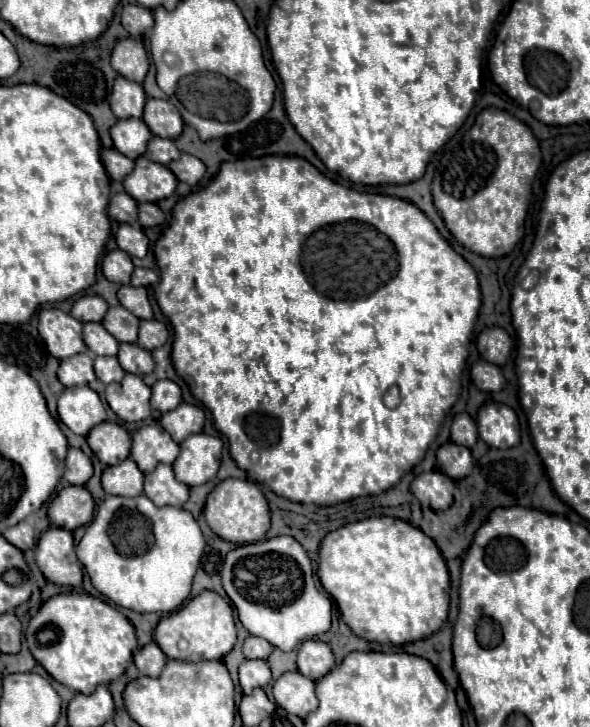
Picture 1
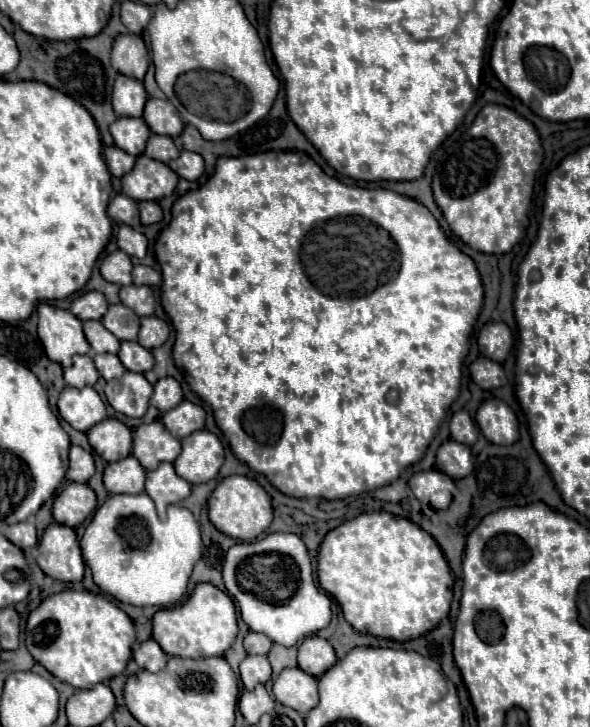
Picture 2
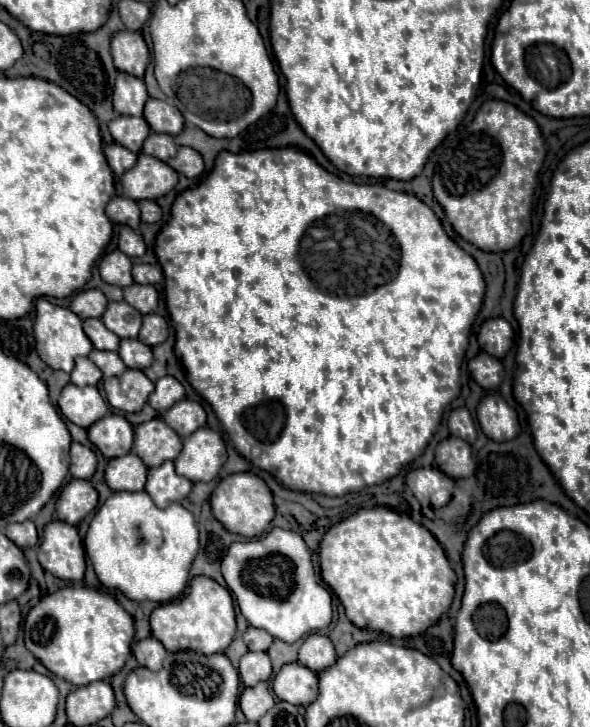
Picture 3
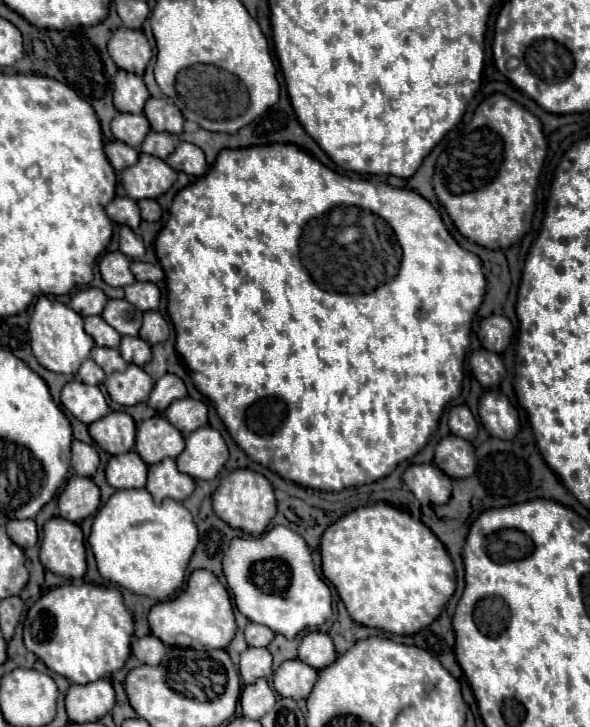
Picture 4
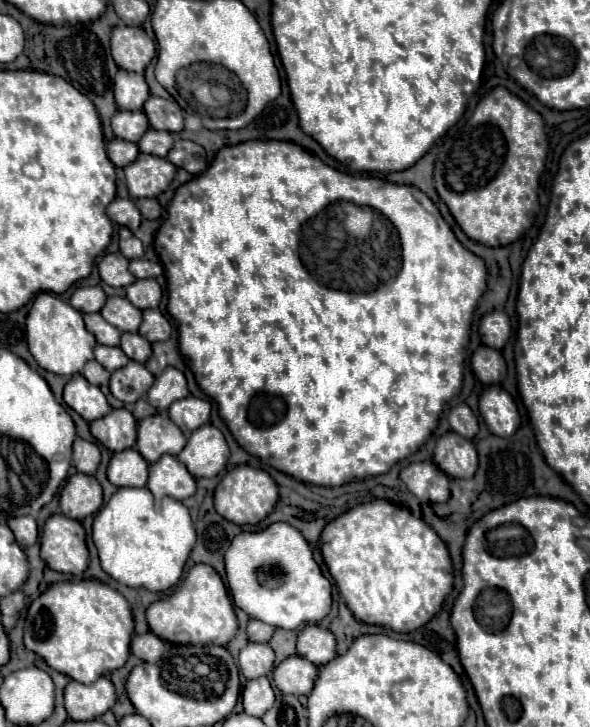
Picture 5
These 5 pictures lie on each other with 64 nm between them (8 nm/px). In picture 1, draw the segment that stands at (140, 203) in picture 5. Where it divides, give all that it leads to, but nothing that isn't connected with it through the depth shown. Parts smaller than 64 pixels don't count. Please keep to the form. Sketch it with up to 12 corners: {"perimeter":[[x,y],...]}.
{"perimeter":[[140,204],[142,228],[158,226],[164,214],[156,204]]}

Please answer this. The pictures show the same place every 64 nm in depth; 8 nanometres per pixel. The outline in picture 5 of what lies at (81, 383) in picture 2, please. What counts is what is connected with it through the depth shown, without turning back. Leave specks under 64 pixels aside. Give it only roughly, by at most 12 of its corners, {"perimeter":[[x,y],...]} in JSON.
{"perimeter":[[96,360],[82,368],[82,376],[94,384],[108,384],[110,372]]}

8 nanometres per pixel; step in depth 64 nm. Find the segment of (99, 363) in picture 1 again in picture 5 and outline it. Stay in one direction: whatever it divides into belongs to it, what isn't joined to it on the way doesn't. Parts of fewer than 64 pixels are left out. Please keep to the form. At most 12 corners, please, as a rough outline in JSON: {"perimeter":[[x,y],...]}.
{"perimeter":[[118,346],[94,348],[94,358],[114,372],[128,364]]}

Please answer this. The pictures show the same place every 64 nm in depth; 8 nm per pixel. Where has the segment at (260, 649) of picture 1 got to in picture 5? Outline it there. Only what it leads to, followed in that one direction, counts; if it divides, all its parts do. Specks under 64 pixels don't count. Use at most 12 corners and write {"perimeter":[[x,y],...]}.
{"perimeter":[[250,620],[246,634],[250,642],[270,642],[274,628]]}

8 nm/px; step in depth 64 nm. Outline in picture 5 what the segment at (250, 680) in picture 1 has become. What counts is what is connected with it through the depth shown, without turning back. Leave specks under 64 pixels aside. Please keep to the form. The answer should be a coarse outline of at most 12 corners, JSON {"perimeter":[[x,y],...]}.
{"perimeter":[[248,644],[240,652],[246,680],[266,676],[274,664],[268,644]]}

